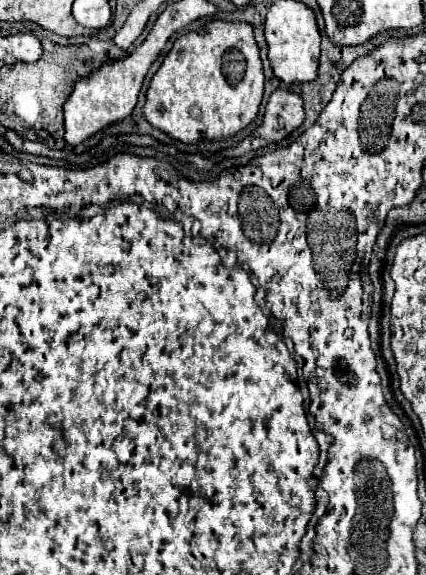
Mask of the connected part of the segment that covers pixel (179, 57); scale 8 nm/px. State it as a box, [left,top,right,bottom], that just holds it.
[143,20,265,144]

